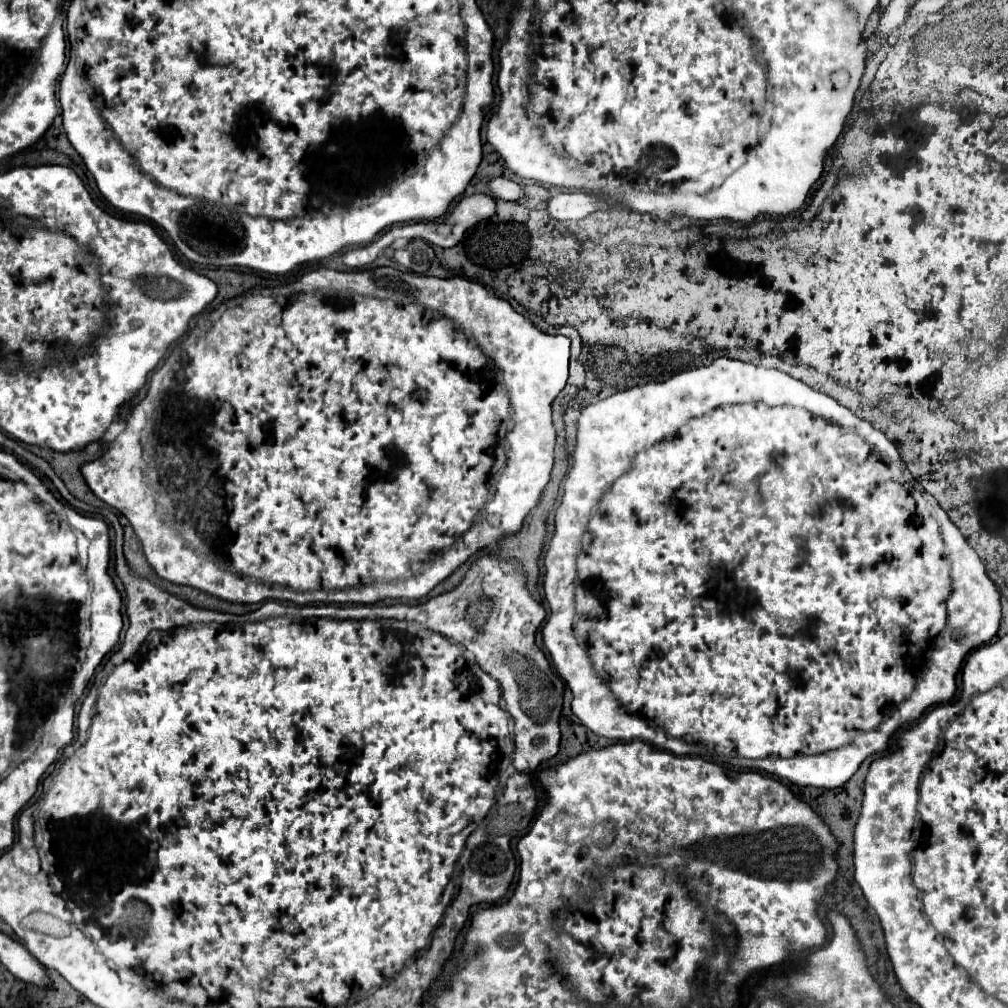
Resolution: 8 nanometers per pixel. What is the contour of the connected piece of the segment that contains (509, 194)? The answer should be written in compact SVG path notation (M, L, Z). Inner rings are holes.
M491 178L487 182L487 188L497 200L519 200L523 196L523 188L507 178Z

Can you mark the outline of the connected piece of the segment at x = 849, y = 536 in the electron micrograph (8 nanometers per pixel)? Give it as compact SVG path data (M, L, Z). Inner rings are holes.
M717 358L717 360L715 360L715 362L713 362L713 364L709 364L709 366L701 366L701 368L693 368L693 370L687 370L687 372L681 372L681 374L677 374L677 376L673 376L673 378L671 378L671 380L667 380L667 382L651 382L651 384L643 384L643 386L633 386L633 388L627 388L627 390L623 390L623 392L617 392L617 394L613 394L613 396L609 396L609 398L605 398L605 400L601 400L601 402L597 402L597 404L589 404L589 406L587 406L587 408L583 408L583 410L581 410L581 416L579 416L579 420L577 420L577 446L575 446L575 452L573 452L573 456L571 456L571 468L569 468L569 472L567 472L567 476L565 476L565 484L564 484L564 495L563 495L563 497L562 497L562 501L561 501L561 504L560 504L560 506L559 506L559 507L558 507L558 509L557 509L557 512L556 512L556 516L555 516L555 532L557 532L557 534L555 534L555 536L553 536L553 538L551 538L551 542L549 542L549 546L547 546L547 550L545 550L545 558L543 558L543 562L545 562L545 578L543 578L543 590L545 590L545 598L547 598L547 602L549 602L549 608L551 608L551 616L549 616L549 620L547 620L547 622L545 622L545 626L543 626L543 630L541 630L541 634L543 634L543 646L545 646L545 650L547 650L547 652L549 652L549 656L551 656L551 660L553 660L553 666L555 666L555 668L557 668L557 672L559 672L559 676L561 676L561 678L563 678L563 680L565 680L565 682L567 682L567 686L569 686L569 688L571 688L571 692L573 692L573 702L571 702L571 708L575 708L575 710L573 710L573 714L575 714L575 716L577 716L577 718L579 718L579 720L581 720L581 724L583 724L583 726L585 726L585 728L589 728L589 730L591 730L591 732L593 732L593 734L597 734L597 736L605 736L605 738L611 738L611 740L621 740L621 742L631 742L631 740L643 740L643 742L649 742L649 744L653 744L653 746L657 746L657 748L659 748L659 750L667 750L667 752L673 752L673 754L691 754L691 748L689 748L689 744L685 744L685 742L699 742L699 744L703 744L703 746L705 746L705 748L707 748L707 750L713 750L713 752L715 752L715 754L725 754L725 756L729 756L729 754L737 754L737 756L741 756L741 758L737 758L737 766L739 766L739 768L745 768L745 770L763 770L763 772L769 772L769 774L775 774L775 776L779 776L779 778L785 778L785 780L789 780L789 782L793 782L793 784L799 784L799 786L817 786L817 788L837 788L837 786L843 786L843 784L845 784L845 782L847 782L847 780L849 780L849 778L851 778L851 776L853 776L853 774L855 774L855 772L857 772L857 768L859 768L859 764L861 764L861 762L863 762L863 760L865 760L865 758L867 758L867 756L871 756L871 754L875 754L875 752L883 752L883 750L887 750L887 746L889 746L889 738L893 738L893 734L895 734L895 732L897 732L897 730L899 730L899 728L901 728L901 726L903 726L903 724L907 724L907 722L913 722L913 720L917 720L917 718L919 718L919 716L921 716L921 714L923 714L923 712L925 712L925 710L927 710L927 708L929 708L929 706L935 706L935 704L943 704L943 702L949 702L949 700L951 700L951 698L953 698L953 694L955 694L955 676L957 676L957 672L959 672L959 670L961 670L961 666L963 666L963 662L965 662L965 658L967 658L967 656L969 656L969 652L971 652L971 650L973 650L973 648L979 648L979 646L981 646L981 644L985 644L985 642L989 642L989 640L991 640L991 638L993 638L993 636L995 636L995 634L997 634L997 628L999 628L999 618L1001 618L1001 602L999 602L999 590L997 590L997 588L995 588L995 584L993 584L993 582L991 582L991 580L989 580L989 576L987 576L987 572L985 572L985 566L983 566L983 564L981 564L981 560L979 560L979 558L977 558L977 554L975 554L975 550L971 550L971 548L969 548L969 544L967 544L967 542L965 542L965 538L963 538L963 536L961 536L961 532L959 532L959 530L957 530L957 528L955 528L955 524L953 524L953 522L951 522L951 520L949 520L949 518L947 518L947 514L945 514L945 512L943 512L943 510L941 510L941 508L939 508L939 504L938 504L938 502L937 502L937 501L936 501L936 500L935 500L935 501L934 501L934 498L933 498L933 497L932 497L932 496L931 496L931 495L929 495L929 493L927 493L927 492L925 492L925 490L923 490L923 488L922 488L922 486L921 486L921 485L920 485L920 484L919 484L919 482L917 482L917 480L915 480L915 478L914 478L914 477L913 477L913 476L911 476L911 472L907 472L907 466L905 466L905 464L903 464L903 462L901 462L901 458L900 458L900 455L899 455L899 452L898 452L898 450L897 450L897 449L896 449L896 447L895 447L895 446L894 446L894 445L893 445L893 443L892 443L892 442L891 442L891 441L890 441L890 440L889 440L889 439L888 439L888 438L885 438L885 434L883 434L883 432L881 432L881 431L879 431L879 430L875 430L875 428L873 428L873 426L871 426L871 424L869 424L869 422L865 422L865 420L861 420L861 418L857 418L857 416L855 416L855 414L853 414L853 412L851 412L851 410L847 410L847 408L845 408L845 406L841 406L841 404L839 404L839 402L837 402L837 400L833 400L833 398L831 398L831 396L827 396L827 394L823 394L823 392L817 392L817 390L813 390L813 388L809 388L809 386L807 386L807 384L803 384L803 382L801 382L801 380L795 380L795 378L791 378L791 376L789 376L789 374L785 374L785 372L781 372L781 370L775 370L775 368L763 368L763 366L753 366L753 364L747 364L747 362L739 362L739 360L729 360L729 358ZM932 644L935 644L935 648L933 648L933 650L931 650L931 658L929 658L929 662L927 662L927 666L925 666L925 672L923 672L923 674L921 674L921 675L920 675L920 676L919 676L919 677L918 677L918 678L917 678L917 682L916 682L916 684L915 684L915 680L913 680L913 664L915 664L915 662L917 662L917 660L919 660L919 658L921 658L921 654L923 654L923 652L926 652L926 651L928 651L928 650L929 650L929 649L930 649L930 648L931 648L931 647L932 647ZM899 704L901 704L901 708L899 708L899 710L897 710L897 712L895 712L895 714L891 714L891 716L889 716L889 718L885 718L885 720L883 720L883 716L885 716L885 714L887 714L887 712L891 712L891 710L895 710L895 708L897 708L897 706L899 706Z

